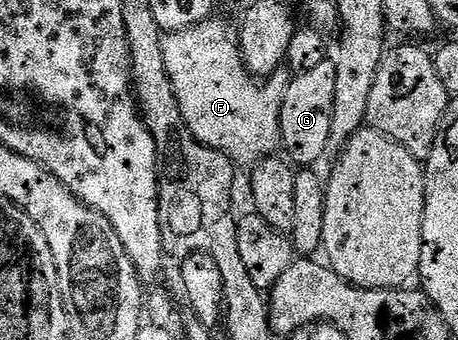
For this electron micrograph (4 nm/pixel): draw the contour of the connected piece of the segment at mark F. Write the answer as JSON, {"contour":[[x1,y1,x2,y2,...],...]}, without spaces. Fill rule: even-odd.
{"contour":[[216,20,201,22,182,34,165,34,161,47,183,120,195,140,238,163,257,164,278,153,286,79,273,76,264,83,266,86,260,86,262,83,245,67,234,27,232,30]]}

